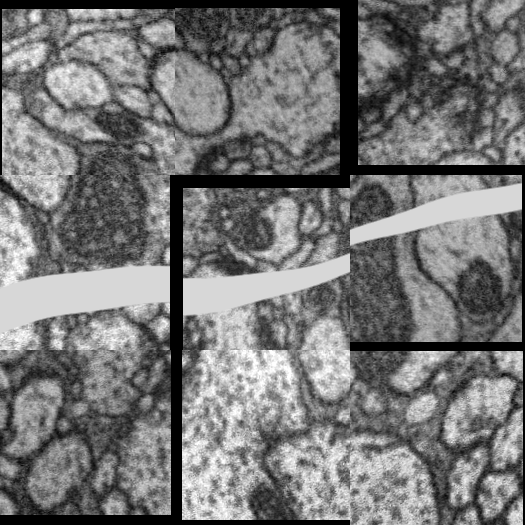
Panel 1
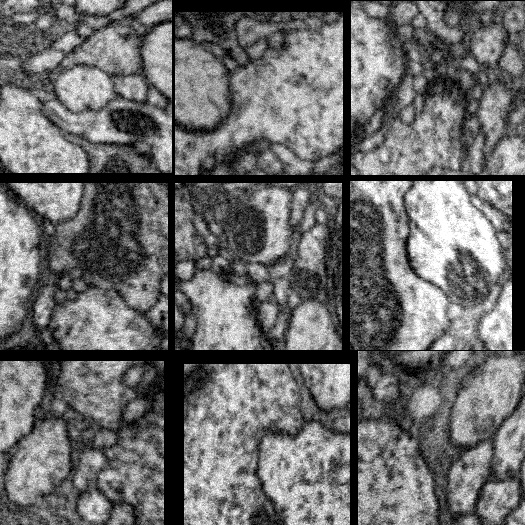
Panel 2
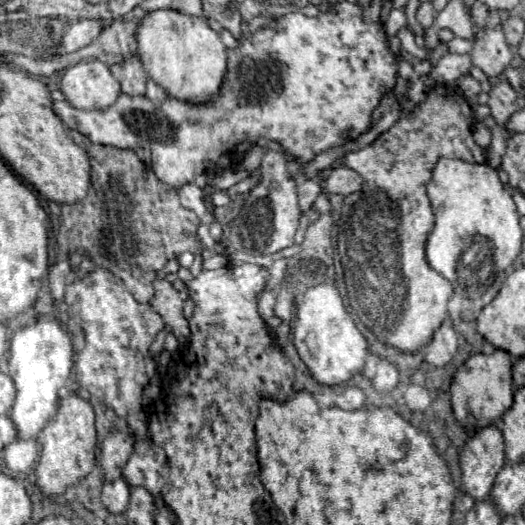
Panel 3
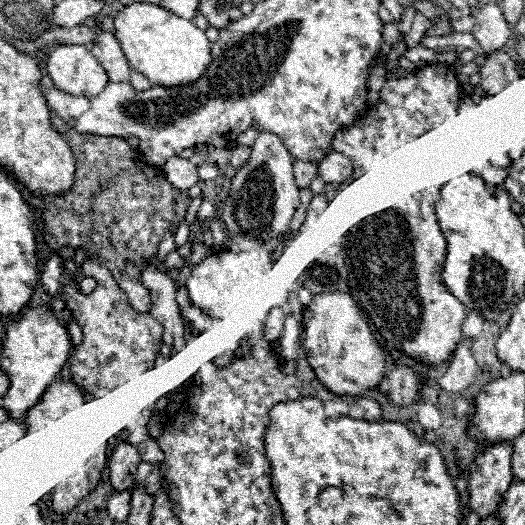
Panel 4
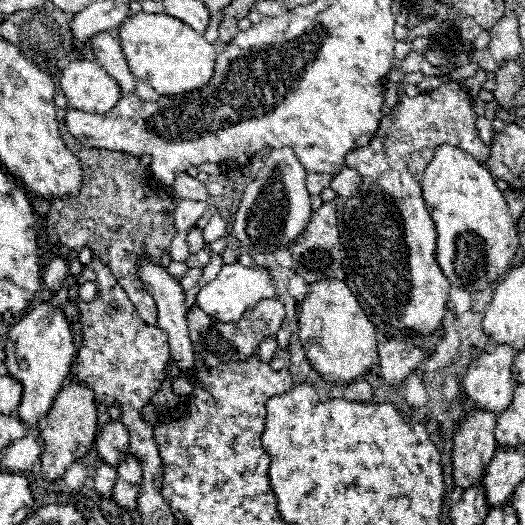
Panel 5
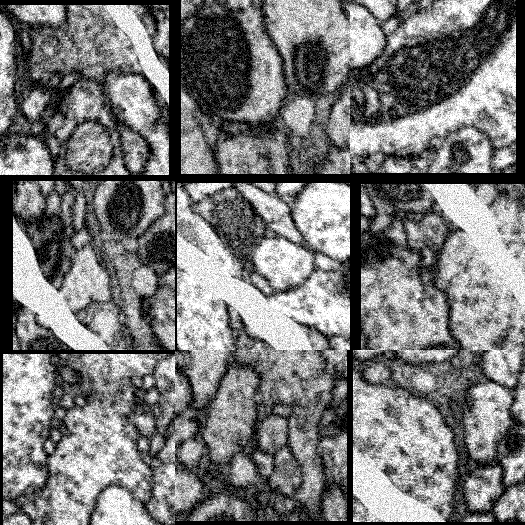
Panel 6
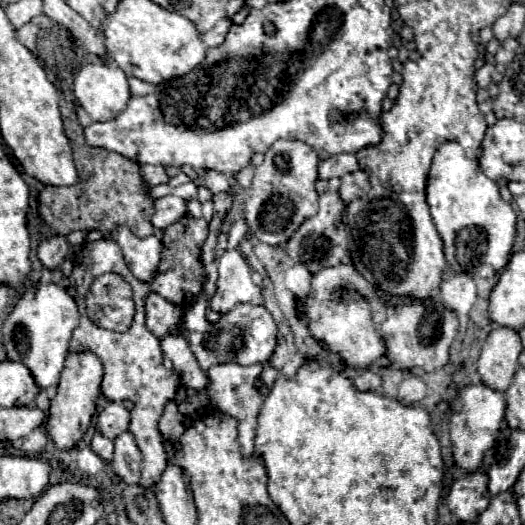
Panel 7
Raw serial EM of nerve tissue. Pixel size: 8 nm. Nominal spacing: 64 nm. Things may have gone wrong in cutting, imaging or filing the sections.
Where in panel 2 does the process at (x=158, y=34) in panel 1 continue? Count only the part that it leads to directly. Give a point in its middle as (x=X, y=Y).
(x=161, y=12)

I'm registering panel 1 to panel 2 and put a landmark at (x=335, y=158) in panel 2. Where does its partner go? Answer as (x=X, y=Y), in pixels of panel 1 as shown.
(x=326, y=157)

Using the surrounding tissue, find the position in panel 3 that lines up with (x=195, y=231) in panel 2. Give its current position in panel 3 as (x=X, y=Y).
(x=197, y=231)

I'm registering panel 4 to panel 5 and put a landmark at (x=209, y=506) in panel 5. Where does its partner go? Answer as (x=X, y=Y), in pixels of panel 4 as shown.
(x=215, y=515)

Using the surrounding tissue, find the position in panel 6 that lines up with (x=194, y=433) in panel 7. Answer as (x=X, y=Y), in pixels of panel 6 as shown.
(x=370, y=274)

